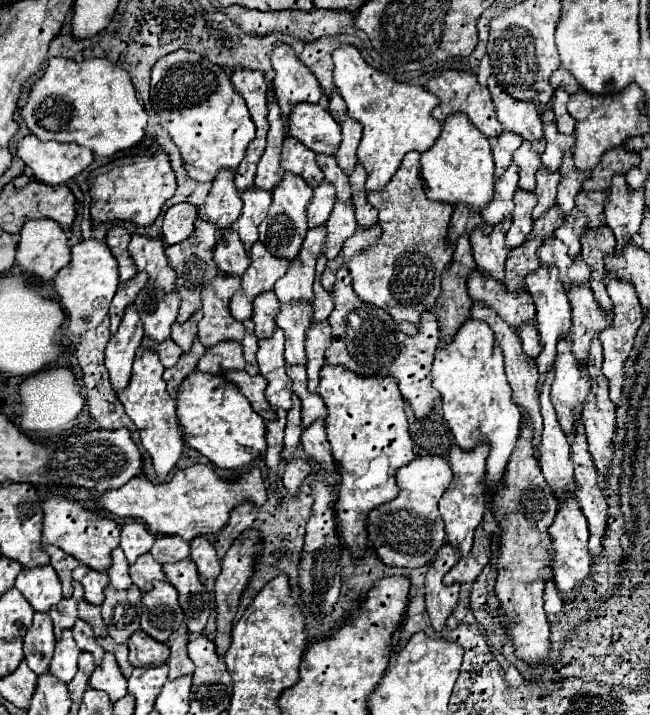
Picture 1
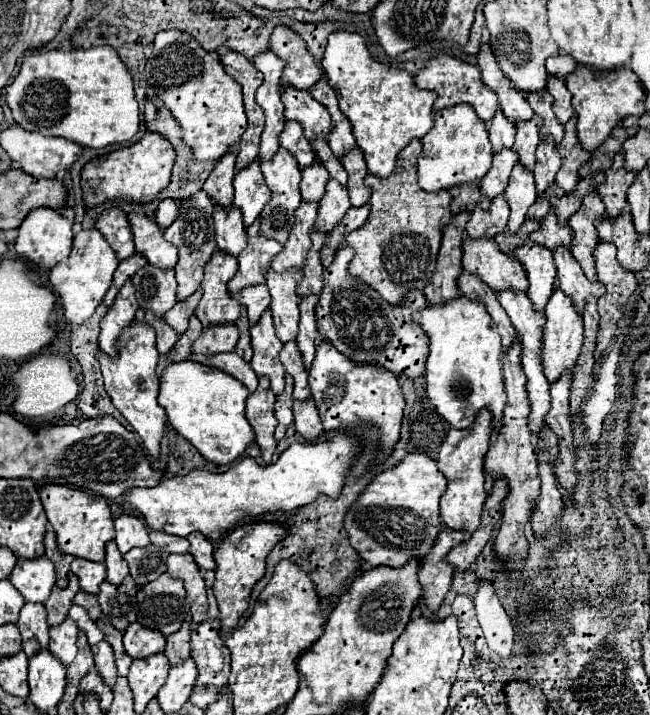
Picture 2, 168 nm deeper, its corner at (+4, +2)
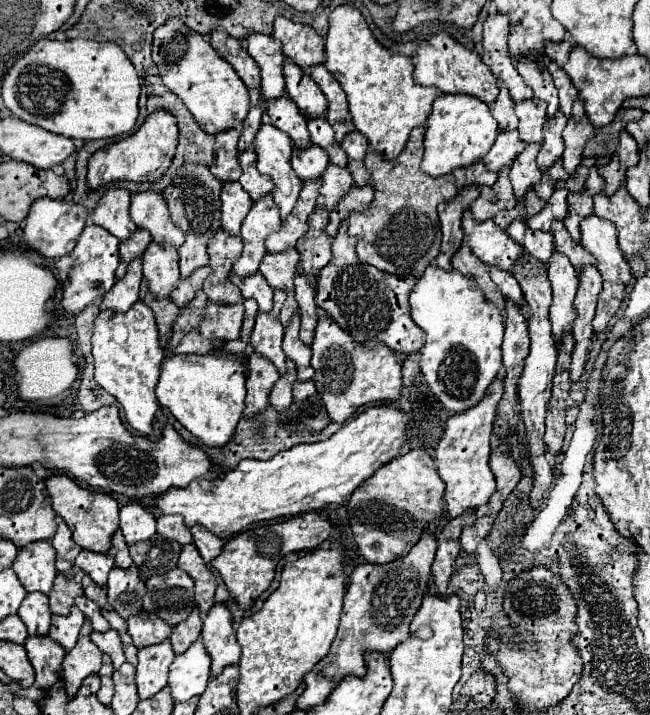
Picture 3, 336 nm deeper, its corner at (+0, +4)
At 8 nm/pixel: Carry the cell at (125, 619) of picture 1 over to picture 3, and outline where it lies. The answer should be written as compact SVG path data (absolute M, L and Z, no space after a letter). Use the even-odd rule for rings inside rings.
M136 566L128 570L112 568L108 574L108 604L124 618L138 614L142 610L142 596L146 594L146 586L138 576Z

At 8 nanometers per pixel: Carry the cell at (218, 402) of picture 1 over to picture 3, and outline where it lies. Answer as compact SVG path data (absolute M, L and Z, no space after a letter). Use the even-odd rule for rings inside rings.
M228 342L220 354L172 356L160 368L160 380L156 386L158 402L168 408L190 434L210 448L226 446L242 418L246 376L240 358L232 358L234 352L244 356L244 342Z

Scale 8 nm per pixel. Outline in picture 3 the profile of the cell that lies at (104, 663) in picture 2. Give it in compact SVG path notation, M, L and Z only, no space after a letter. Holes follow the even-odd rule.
M108 630L104 634L100 632L94 632L92 636L92 642L112 658L112 664L114 664L114 670L118 670L118 666L122 666L122 662L126 660L124 658L124 652L122 652L122 642L120 642L120 636L116 634L116 630Z

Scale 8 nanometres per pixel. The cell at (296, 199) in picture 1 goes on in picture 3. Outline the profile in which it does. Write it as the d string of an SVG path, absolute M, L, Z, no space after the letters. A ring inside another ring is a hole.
M262 124L260 132L254 138L254 150L258 156L258 170L260 174L270 176L274 184L274 202L280 208L282 220L286 220L302 190L302 182L300 178L296 178L290 166L292 140L272 124Z

